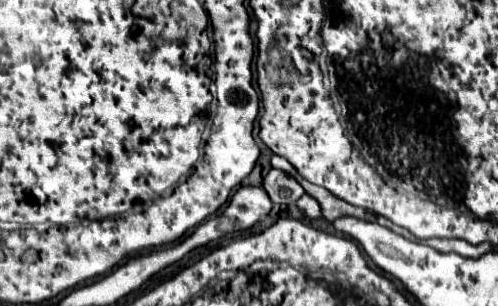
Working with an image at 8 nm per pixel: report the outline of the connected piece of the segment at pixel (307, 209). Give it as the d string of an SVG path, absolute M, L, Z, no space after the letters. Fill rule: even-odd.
M302 195L302 197L298 199L296 205L298 205L298 207L306 213L306 217L310 217L310 219L318 219L318 217L322 217L320 203L314 201L314 197L310 197L310 195Z

